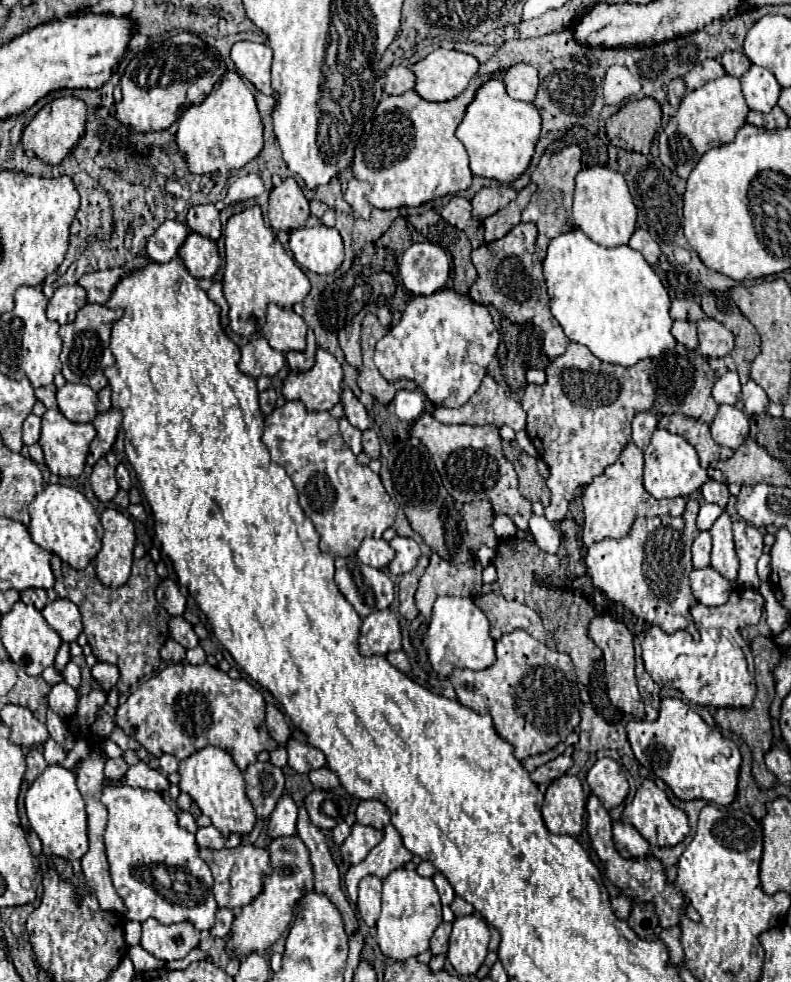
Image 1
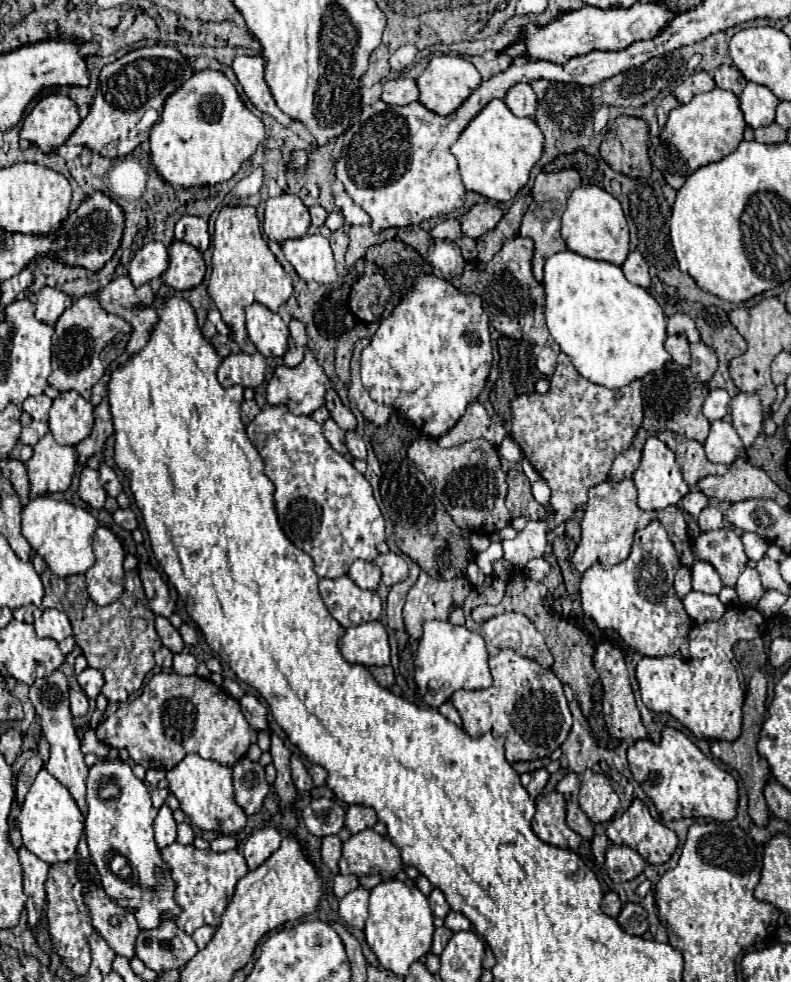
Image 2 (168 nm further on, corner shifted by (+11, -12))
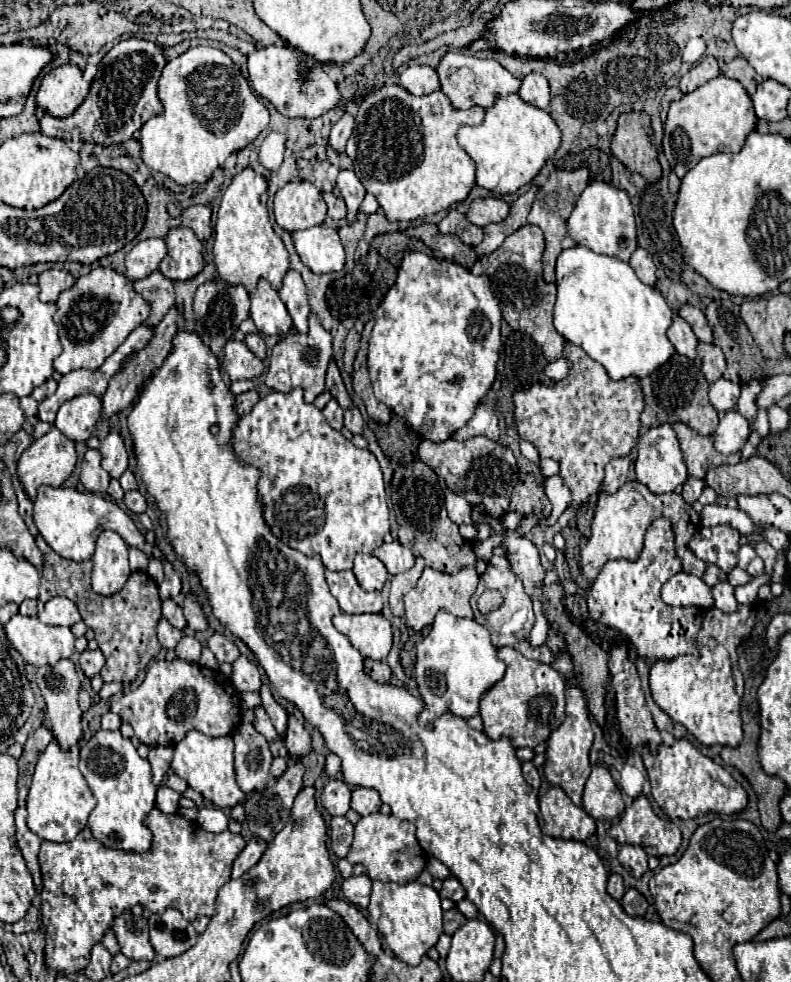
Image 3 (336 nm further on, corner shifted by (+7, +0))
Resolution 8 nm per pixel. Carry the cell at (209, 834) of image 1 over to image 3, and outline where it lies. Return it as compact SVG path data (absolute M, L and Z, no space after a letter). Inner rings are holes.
M206 805L198 811L198 825L212 831L212 833L220 833L220 831L226 831L228 829L228 815L220 809L220 807L214 807L214 805Z

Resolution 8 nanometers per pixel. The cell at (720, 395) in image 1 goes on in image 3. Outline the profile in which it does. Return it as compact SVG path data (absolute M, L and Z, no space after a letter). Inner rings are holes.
M718 379L716 383L710 385L710 403L714 405L716 411L734 409L738 397L740 397L740 385L728 379Z

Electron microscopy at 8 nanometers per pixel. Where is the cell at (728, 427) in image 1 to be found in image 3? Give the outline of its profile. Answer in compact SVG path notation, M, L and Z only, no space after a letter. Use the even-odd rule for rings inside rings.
M730 409L720 417L720 425L714 433L714 447L724 455L736 453L748 441L748 435L750 435L748 419L744 419L736 409Z

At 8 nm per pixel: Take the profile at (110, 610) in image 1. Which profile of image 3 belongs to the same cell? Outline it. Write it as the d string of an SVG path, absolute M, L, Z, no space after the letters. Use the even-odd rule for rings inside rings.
M42 547L44 553L44 571L42 571L42 587L40 601L46 603L50 597L66 595L76 603L84 623L96 633L96 641L100 651L106 657L106 665L100 675L108 681L134 681L146 669L146 665L160 653L156 639L156 625L160 621L160 597L158 585L146 573L132 573L130 583L124 585L120 593L112 597L102 597L90 589L90 561L70 561L54 553L50 547Z

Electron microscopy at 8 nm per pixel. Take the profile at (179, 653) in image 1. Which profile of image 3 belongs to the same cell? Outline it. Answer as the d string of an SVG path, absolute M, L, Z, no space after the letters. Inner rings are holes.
M164 617L160 619L160 623L158 623L158 627L156 627L156 633L158 633L160 645L166 647L166 649L174 649L176 643L178 643L178 641L182 639L182 635L184 635L184 631L172 627Z

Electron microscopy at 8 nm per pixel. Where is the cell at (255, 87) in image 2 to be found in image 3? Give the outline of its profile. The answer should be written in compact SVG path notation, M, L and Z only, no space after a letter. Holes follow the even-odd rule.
M270 45L250 53L248 73L254 91L266 101L270 101L284 117L314 119L334 109L342 101L336 83L324 73L324 69L304 59L304 55L300 55L288 45Z

